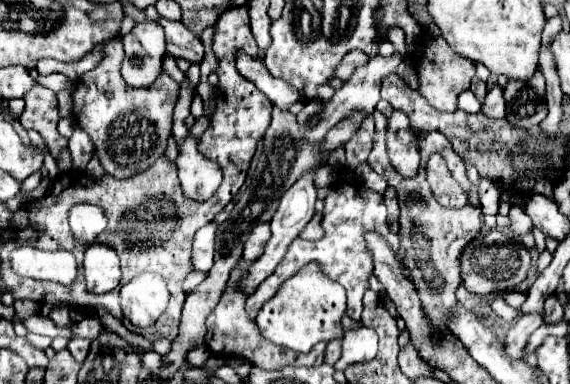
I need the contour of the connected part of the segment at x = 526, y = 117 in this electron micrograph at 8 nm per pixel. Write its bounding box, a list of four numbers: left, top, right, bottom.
[503,70,547,128]

